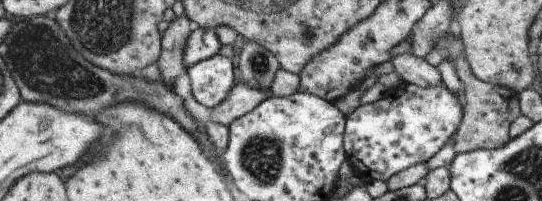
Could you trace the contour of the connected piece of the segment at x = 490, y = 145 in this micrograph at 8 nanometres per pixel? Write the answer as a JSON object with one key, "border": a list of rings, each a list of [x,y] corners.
{"border":[[[446,33],[435,44],[435,49],[442,53],[443,59],[446,58],[453,63],[455,74],[462,83],[463,116],[458,129],[452,137],[452,149],[455,155],[476,150],[493,150],[508,143],[508,125],[521,114],[517,94],[508,88],[487,84],[476,79],[468,62],[462,55],[463,50],[458,37]]]}

